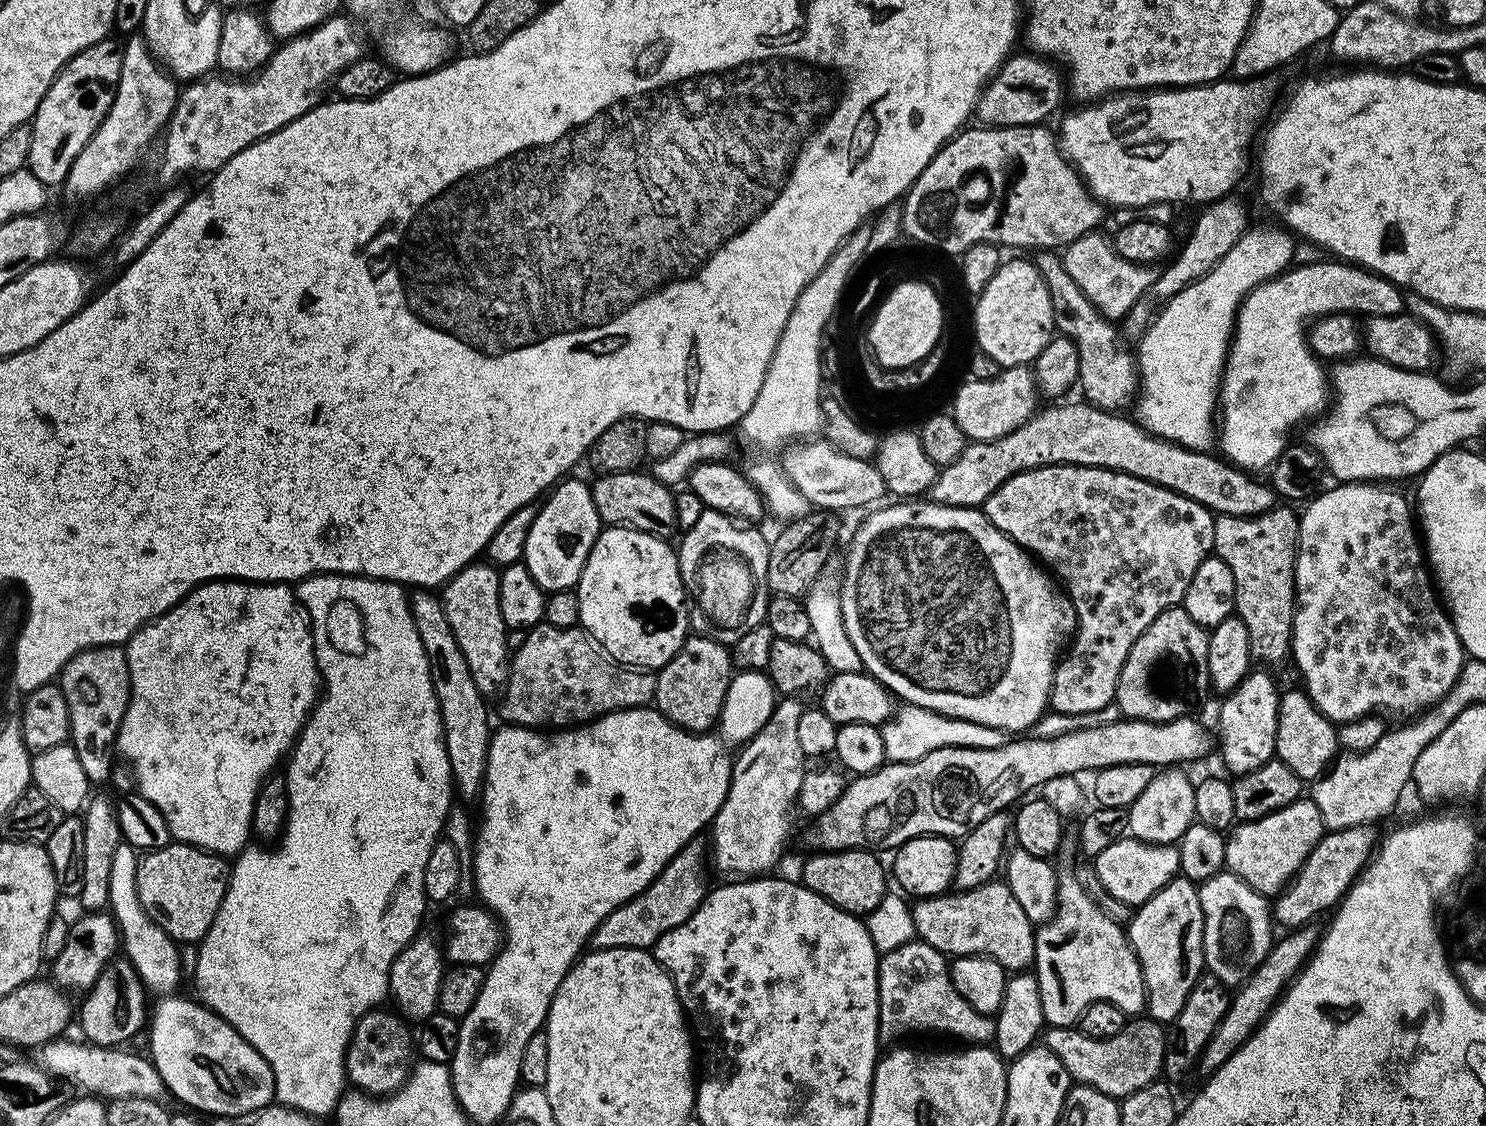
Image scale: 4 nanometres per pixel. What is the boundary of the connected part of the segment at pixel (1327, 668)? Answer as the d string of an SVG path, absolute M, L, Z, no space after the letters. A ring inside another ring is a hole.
M1340 482L1332 488L1329 492L1321 491L1319 494L1307 501L1305 512L1299 513L1300 517L1300 537L1296 539L1296 613L1294 614L1294 622L1292 623L1292 655L1291 659L1296 660L1296 668L1300 671L1300 676L1304 679L1302 684L1303 691L1307 692L1308 696L1314 702L1317 710L1328 720L1335 722L1337 725L1349 724L1352 720L1361 720L1363 716L1370 716L1373 714L1385 714L1389 712L1392 716L1406 716L1404 718L1415 718L1421 713L1427 711L1432 705L1439 702L1447 692L1454 687L1459 674L1463 669L1466 661L1466 653L1462 642L1458 638L1458 634L1452 625L1452 617L1448 615L1445 605L1442 603L1441 597L1438 595L1437 589L1434 587L1433 577L1430 575L1429 565L1426 563L1426 552L1422 547L1421 537L1418 535L1418 524L1414 519L1414 508L1408 500L1400 492L1395 492L1395 487L1385 486L1380 482Z

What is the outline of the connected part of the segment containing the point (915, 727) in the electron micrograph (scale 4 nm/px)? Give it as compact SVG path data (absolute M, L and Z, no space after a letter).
M901 703L880 728L886 757L891 763L914 762L939 748L997 748L1006 742L1006 733L994 726L982 726L969 720L955 720L926 710L922 706Z

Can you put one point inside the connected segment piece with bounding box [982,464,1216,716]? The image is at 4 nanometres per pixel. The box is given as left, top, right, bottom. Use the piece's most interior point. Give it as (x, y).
(1125, 549)

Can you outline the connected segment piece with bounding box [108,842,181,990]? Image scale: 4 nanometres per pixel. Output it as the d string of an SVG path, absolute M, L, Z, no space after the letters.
M121 842L114 850L114 859L110 866L108 908L120 930L123 955L132 963L136 973L140 975L145 989L172 988L180 980L179 950L181 951L181 949L178 947L177 941L170 939L166 930L162 930L162 926L158 926L150 918L150 914L146 914L146 910L138 898L136 875L139 861L138 849L134 846Z

